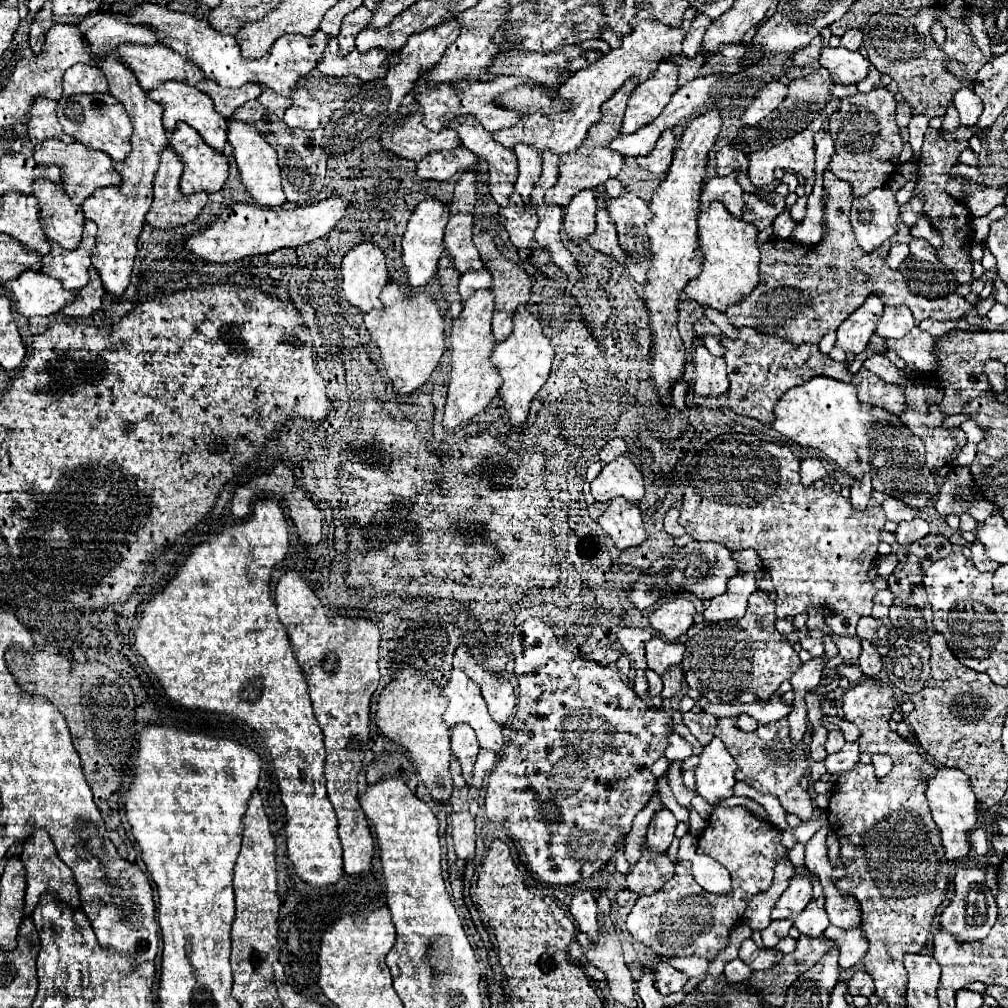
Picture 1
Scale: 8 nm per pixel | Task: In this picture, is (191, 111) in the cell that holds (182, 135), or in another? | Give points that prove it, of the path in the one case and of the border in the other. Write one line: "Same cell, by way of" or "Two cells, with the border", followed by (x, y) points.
Two cells, with the border (169, 134), (176, 128), (179, 122), (184, 122), (193, 127), (197, 134), (200, 134), (200, 137), (209, 146), (212, 146), (212, 149), (226, 153)

